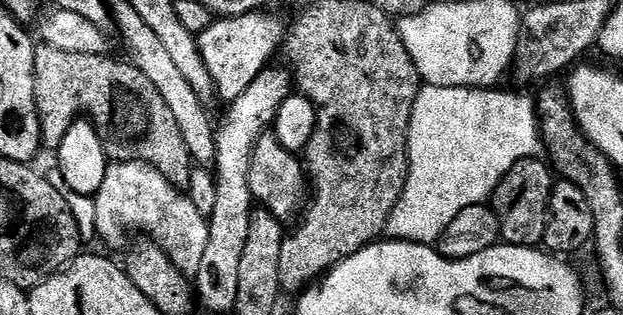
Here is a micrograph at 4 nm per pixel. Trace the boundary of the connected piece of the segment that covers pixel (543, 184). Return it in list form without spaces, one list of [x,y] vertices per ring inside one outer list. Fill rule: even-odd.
[[[538,157],[516,161],[516,165],[508,169],[493,193],[492,206],[498,218],[503,244],[511,247],[538,247],[542,243],[550,194],[556,182],[551,168],[545,162],[542,164],[542,161]]]

